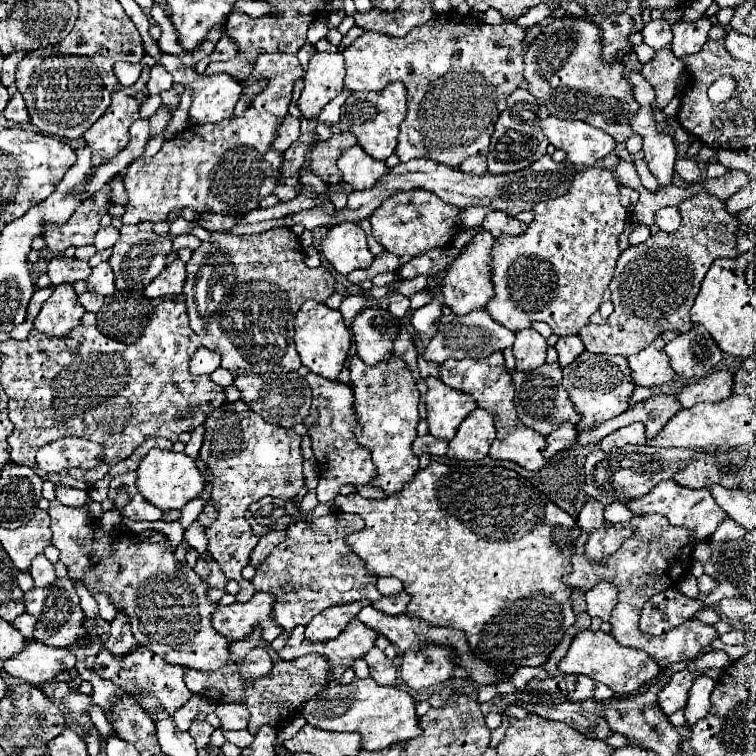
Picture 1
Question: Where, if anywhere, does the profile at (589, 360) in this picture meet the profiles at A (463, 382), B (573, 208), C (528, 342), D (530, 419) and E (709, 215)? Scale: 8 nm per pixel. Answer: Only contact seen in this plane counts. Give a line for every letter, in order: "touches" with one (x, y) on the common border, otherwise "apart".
A: apart
B: apart
C: apart
D: touches (568, 397)
E: touches (605, 353)

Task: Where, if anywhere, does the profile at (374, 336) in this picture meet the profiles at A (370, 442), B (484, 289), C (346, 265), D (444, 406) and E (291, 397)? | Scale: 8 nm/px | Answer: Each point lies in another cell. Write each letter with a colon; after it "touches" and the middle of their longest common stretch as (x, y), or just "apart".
A: touches (369, 364)
B: apart
C: apart
D: apart
E: apart

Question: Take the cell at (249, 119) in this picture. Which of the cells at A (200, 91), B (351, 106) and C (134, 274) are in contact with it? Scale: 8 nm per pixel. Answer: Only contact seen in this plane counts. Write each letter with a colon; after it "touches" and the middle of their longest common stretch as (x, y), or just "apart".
A: touches (210, 123)
B: apart
C: touches (136, 223)

